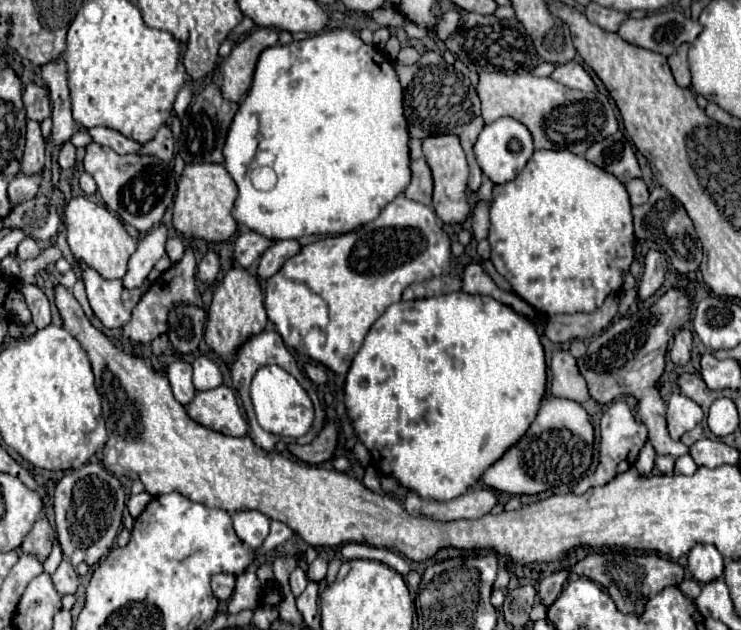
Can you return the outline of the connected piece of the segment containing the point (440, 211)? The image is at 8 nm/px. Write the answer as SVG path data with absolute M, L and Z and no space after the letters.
M438 134L438 136L428 136L422 142L422 150L426 154L428 166L432 170L434 176L434 210L438 214L438 218L446 224L454 224L454 222L464 222L470 214L470 204L468 198L464 194L466 184L468 184L468 164L466 164L466 156L464 150L460 146L460 140L454 134Z

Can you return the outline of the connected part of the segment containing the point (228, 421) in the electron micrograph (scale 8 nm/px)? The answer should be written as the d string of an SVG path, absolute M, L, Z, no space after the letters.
M228 386L196 392L194 400L186 406L186 412L194 422L214 432L228 436L248 434L248 424L240 412L236 394Z

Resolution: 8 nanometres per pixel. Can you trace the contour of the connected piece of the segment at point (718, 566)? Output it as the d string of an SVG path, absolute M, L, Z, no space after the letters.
M698 544L688 552L688 570L696 582L708 584L722 578L724 558L712 544Z

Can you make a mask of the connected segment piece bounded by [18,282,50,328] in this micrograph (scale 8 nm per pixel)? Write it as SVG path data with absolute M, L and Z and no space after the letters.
M20 284L18 286L22 290L22 294L26 296L28 308L32 312L32 324L36 328L44 328L50 324L50 302L46 298L46 294L36 286L36 284Z

